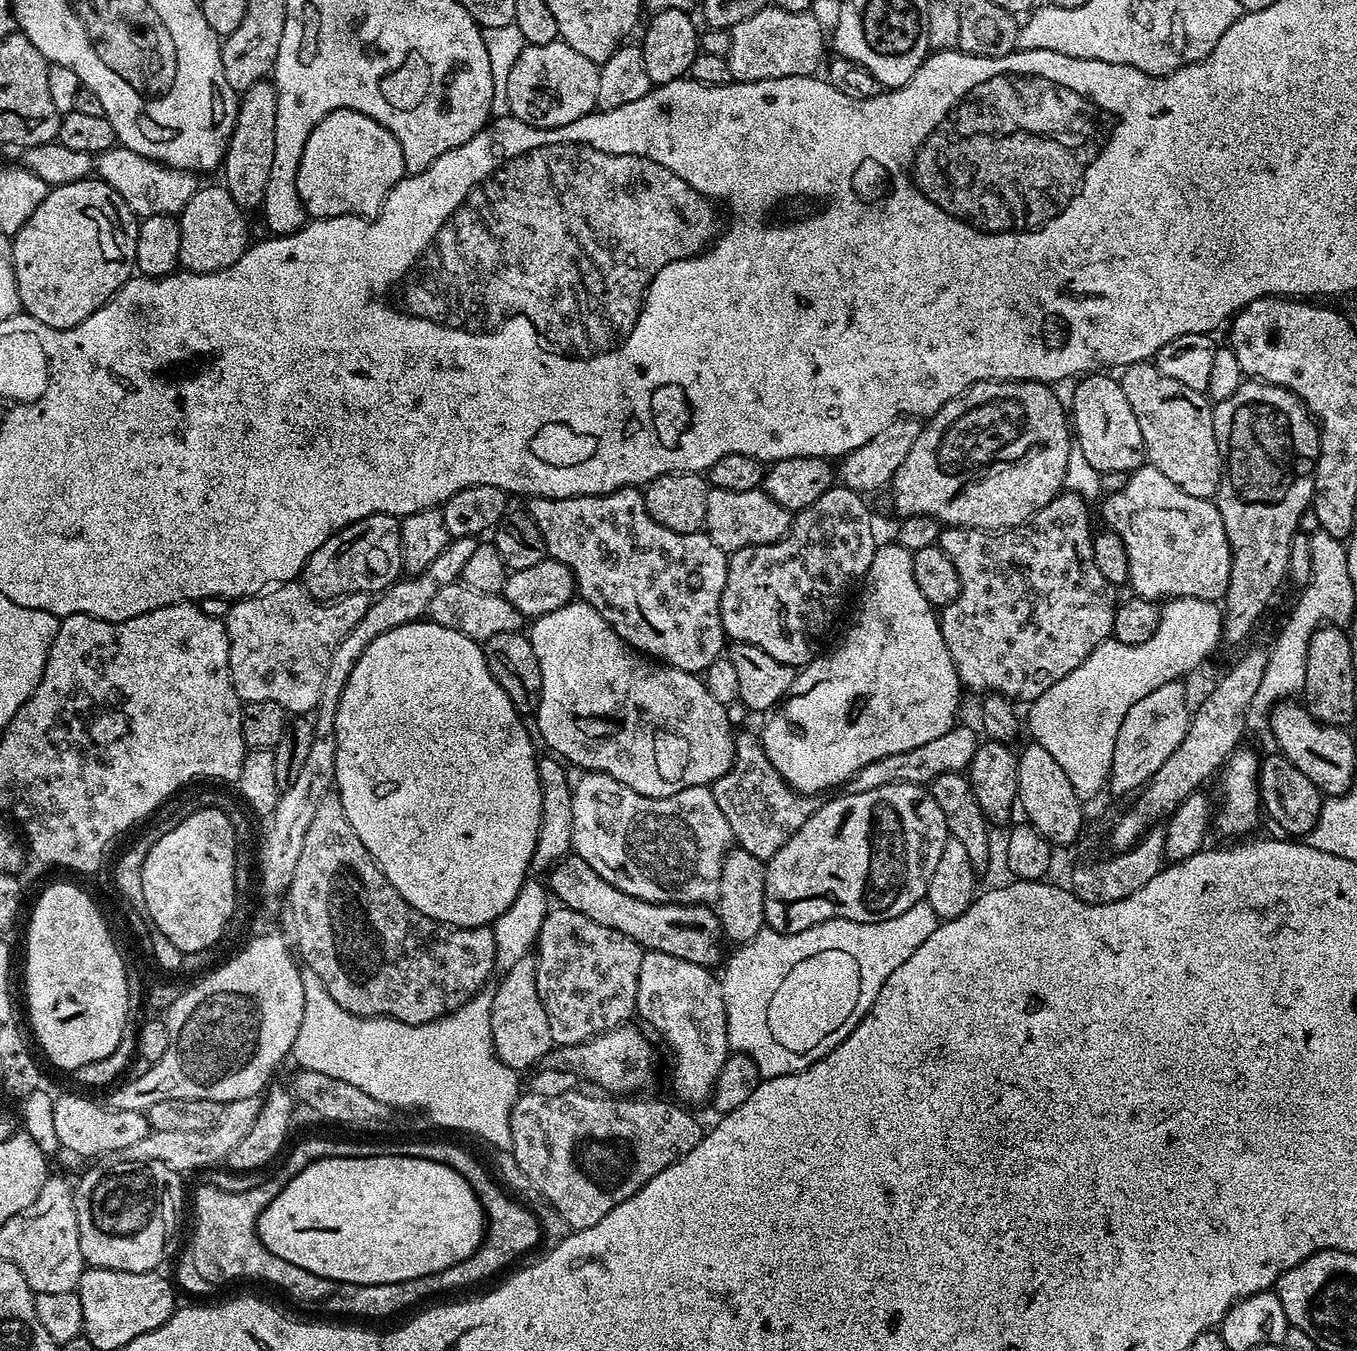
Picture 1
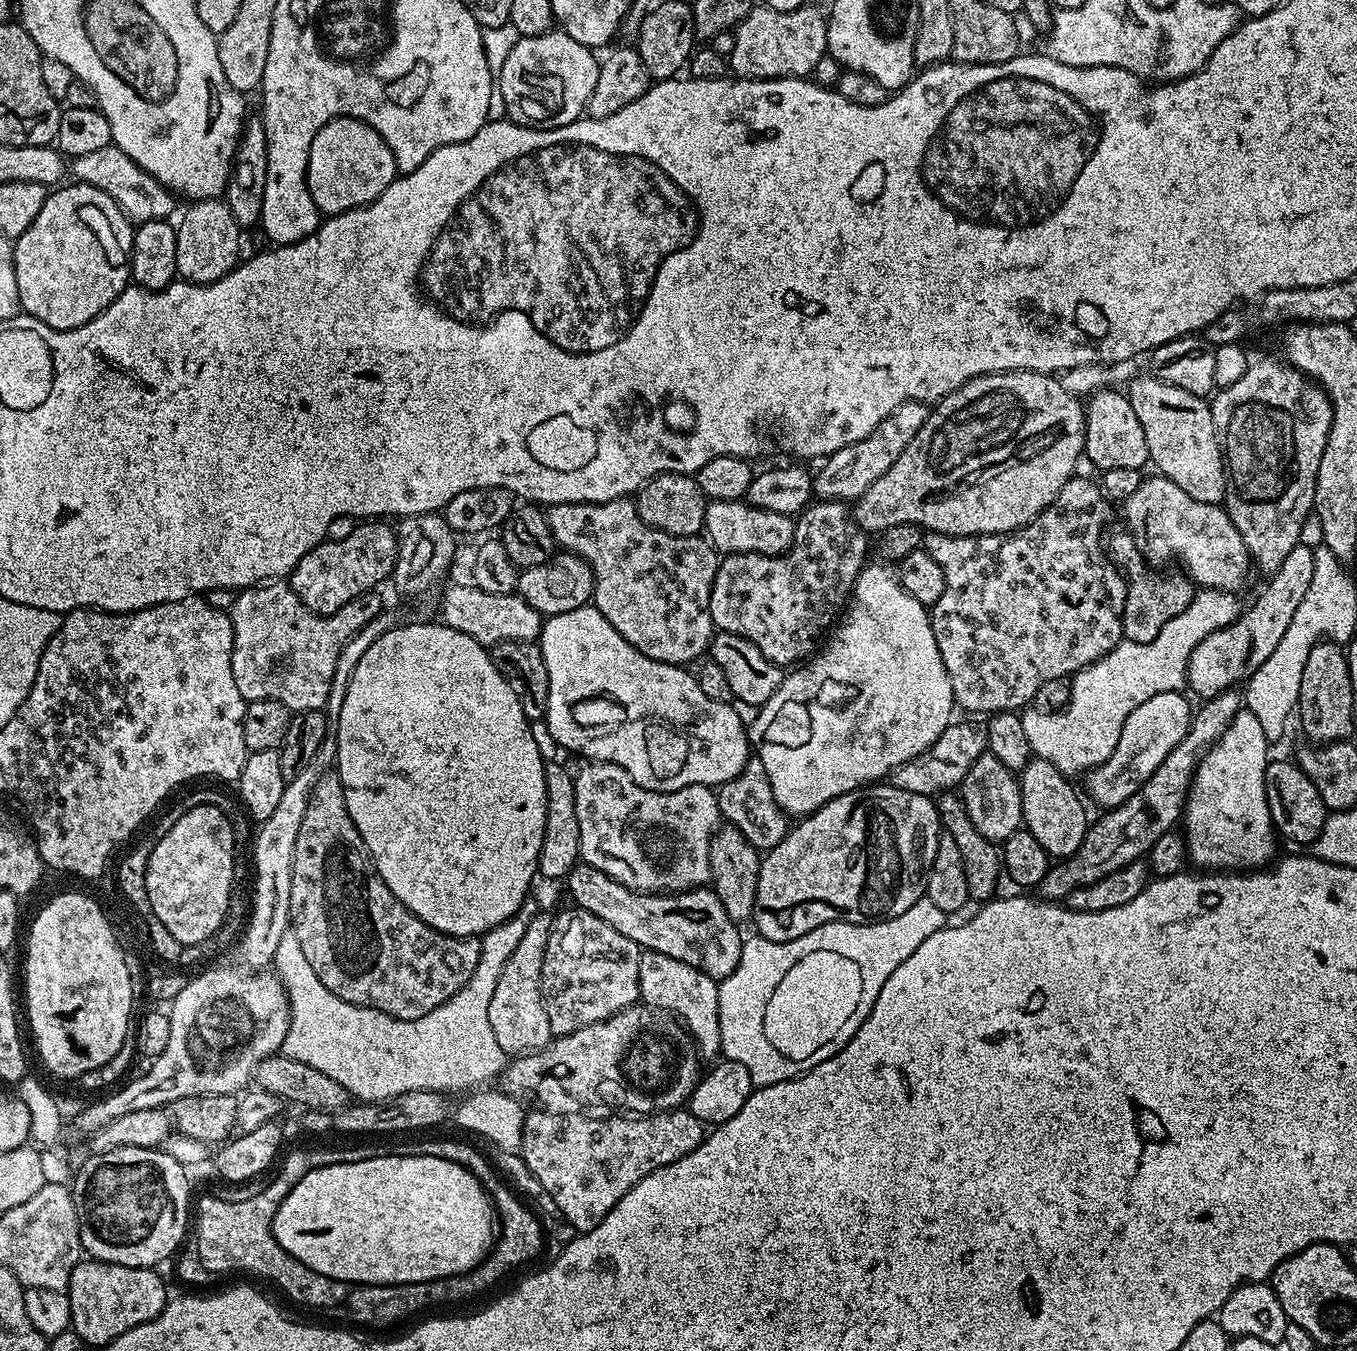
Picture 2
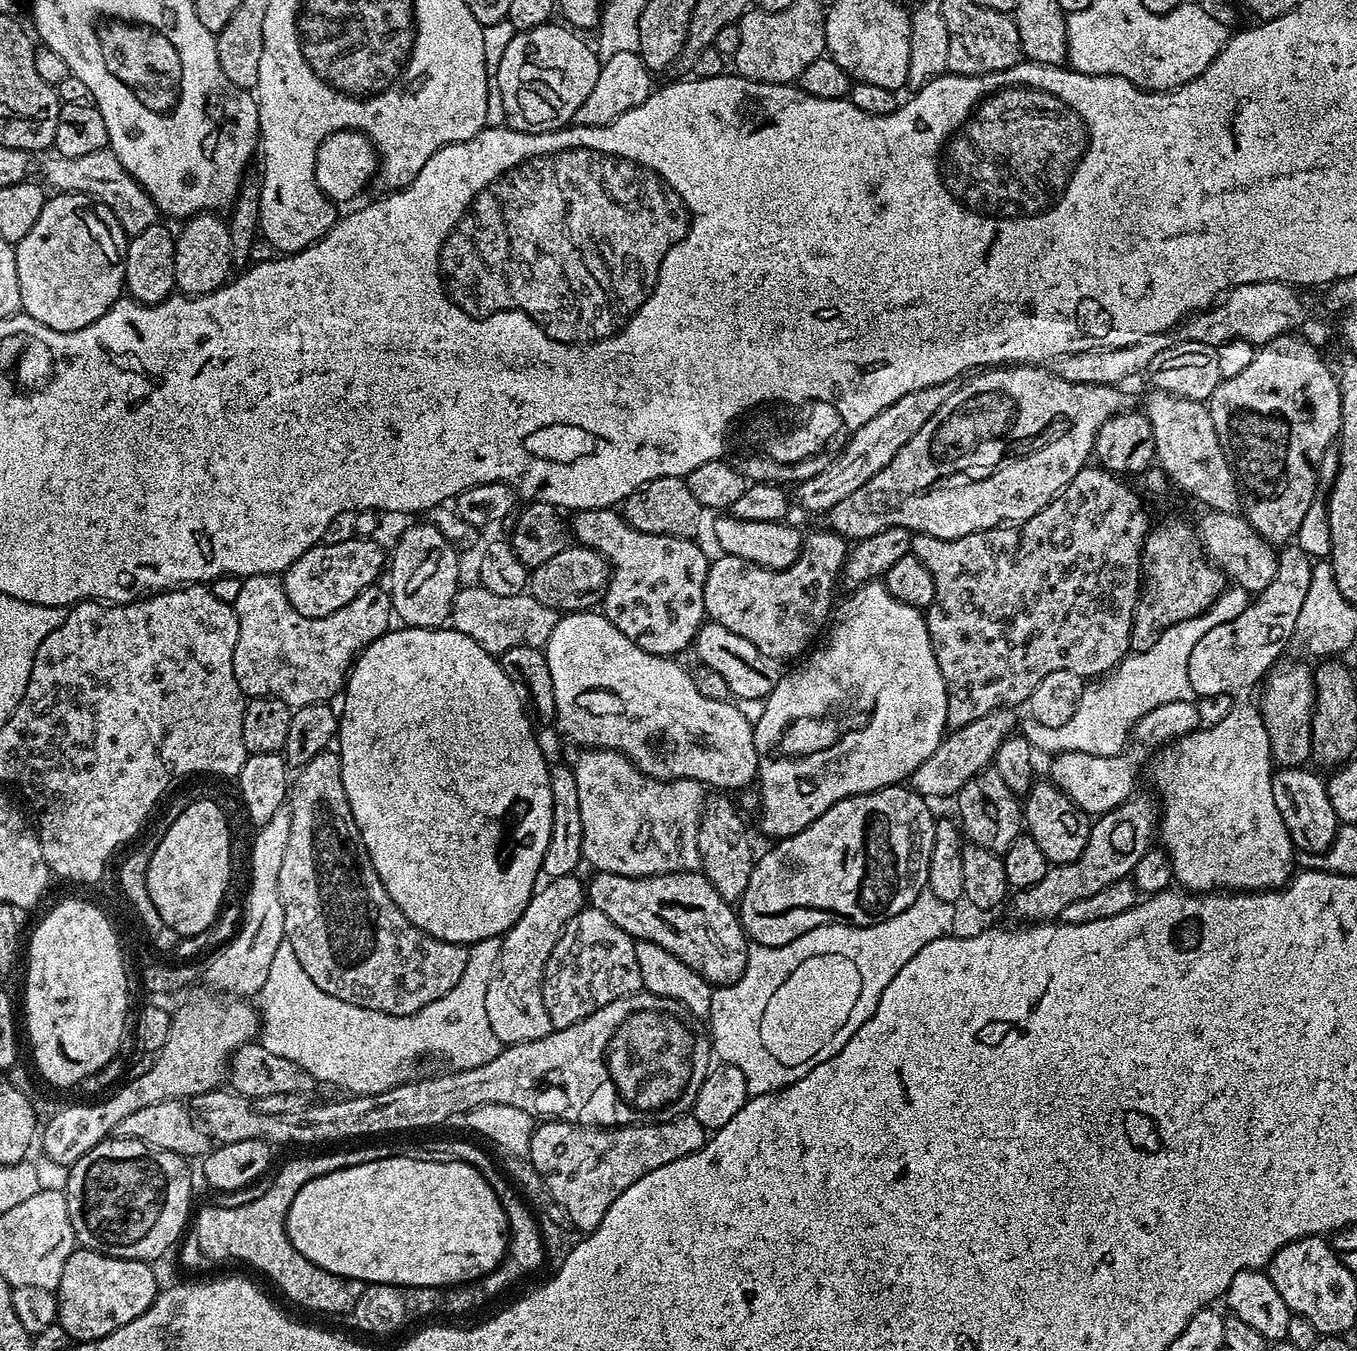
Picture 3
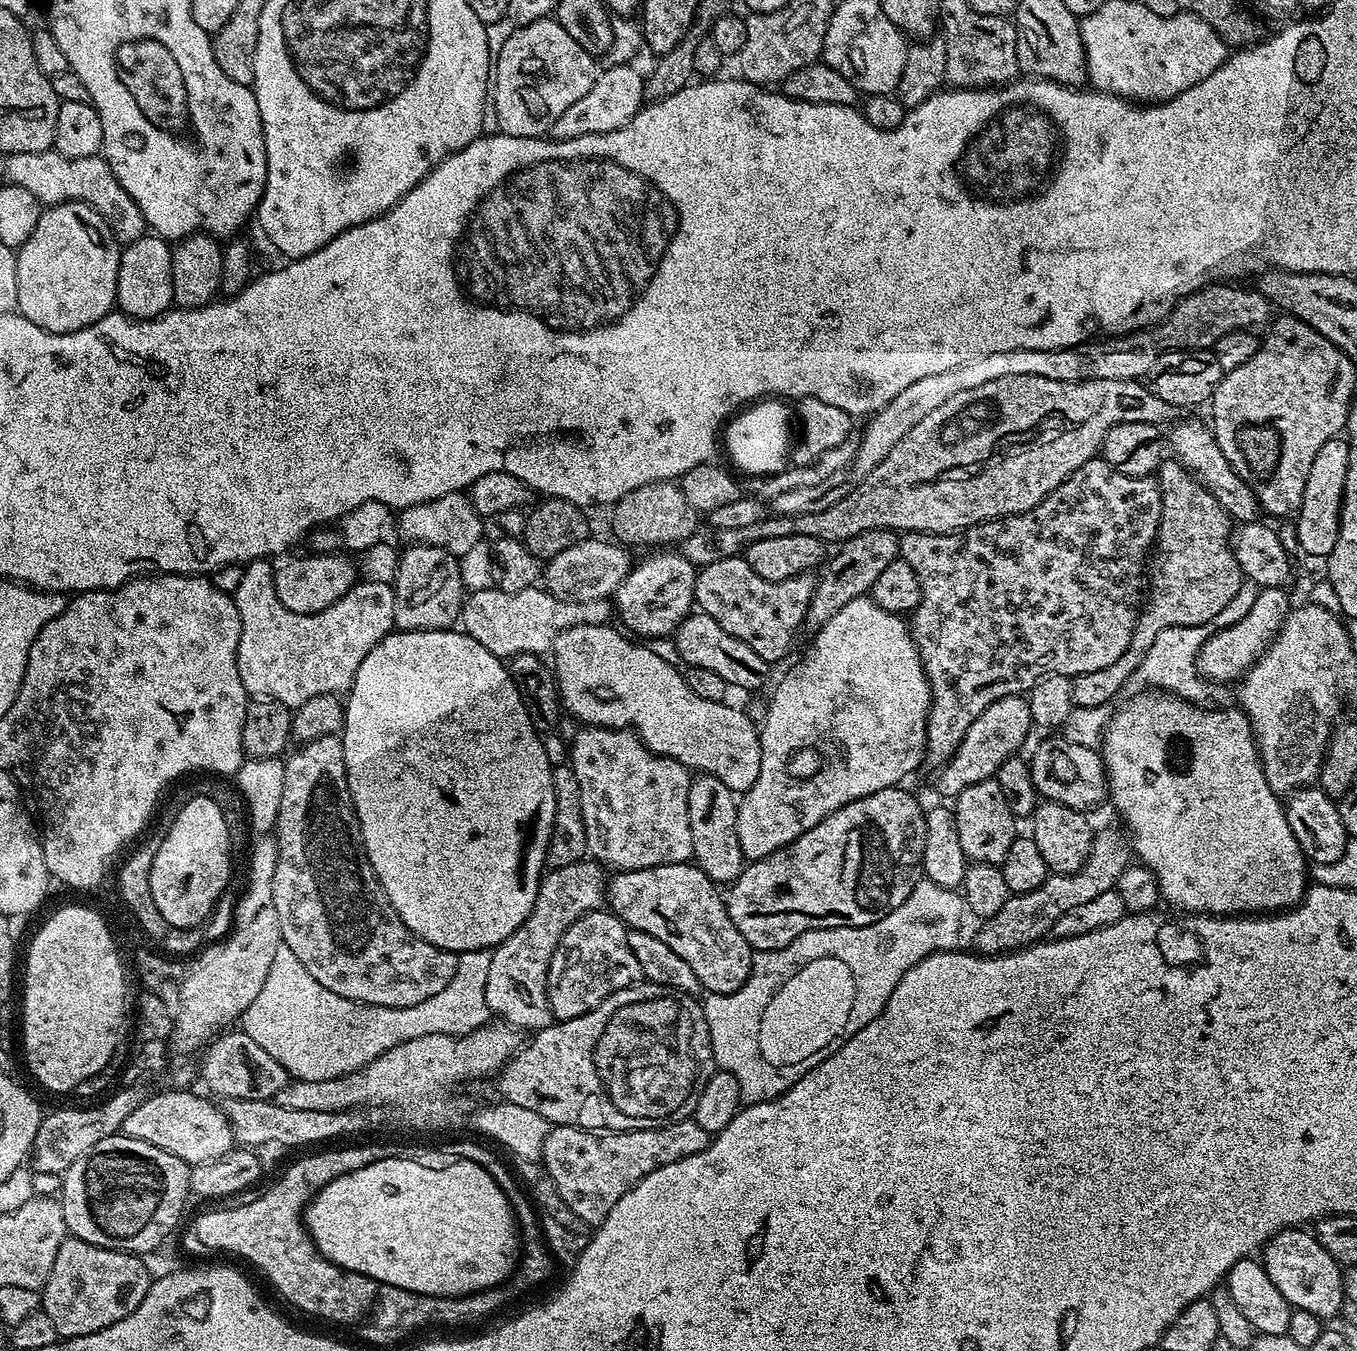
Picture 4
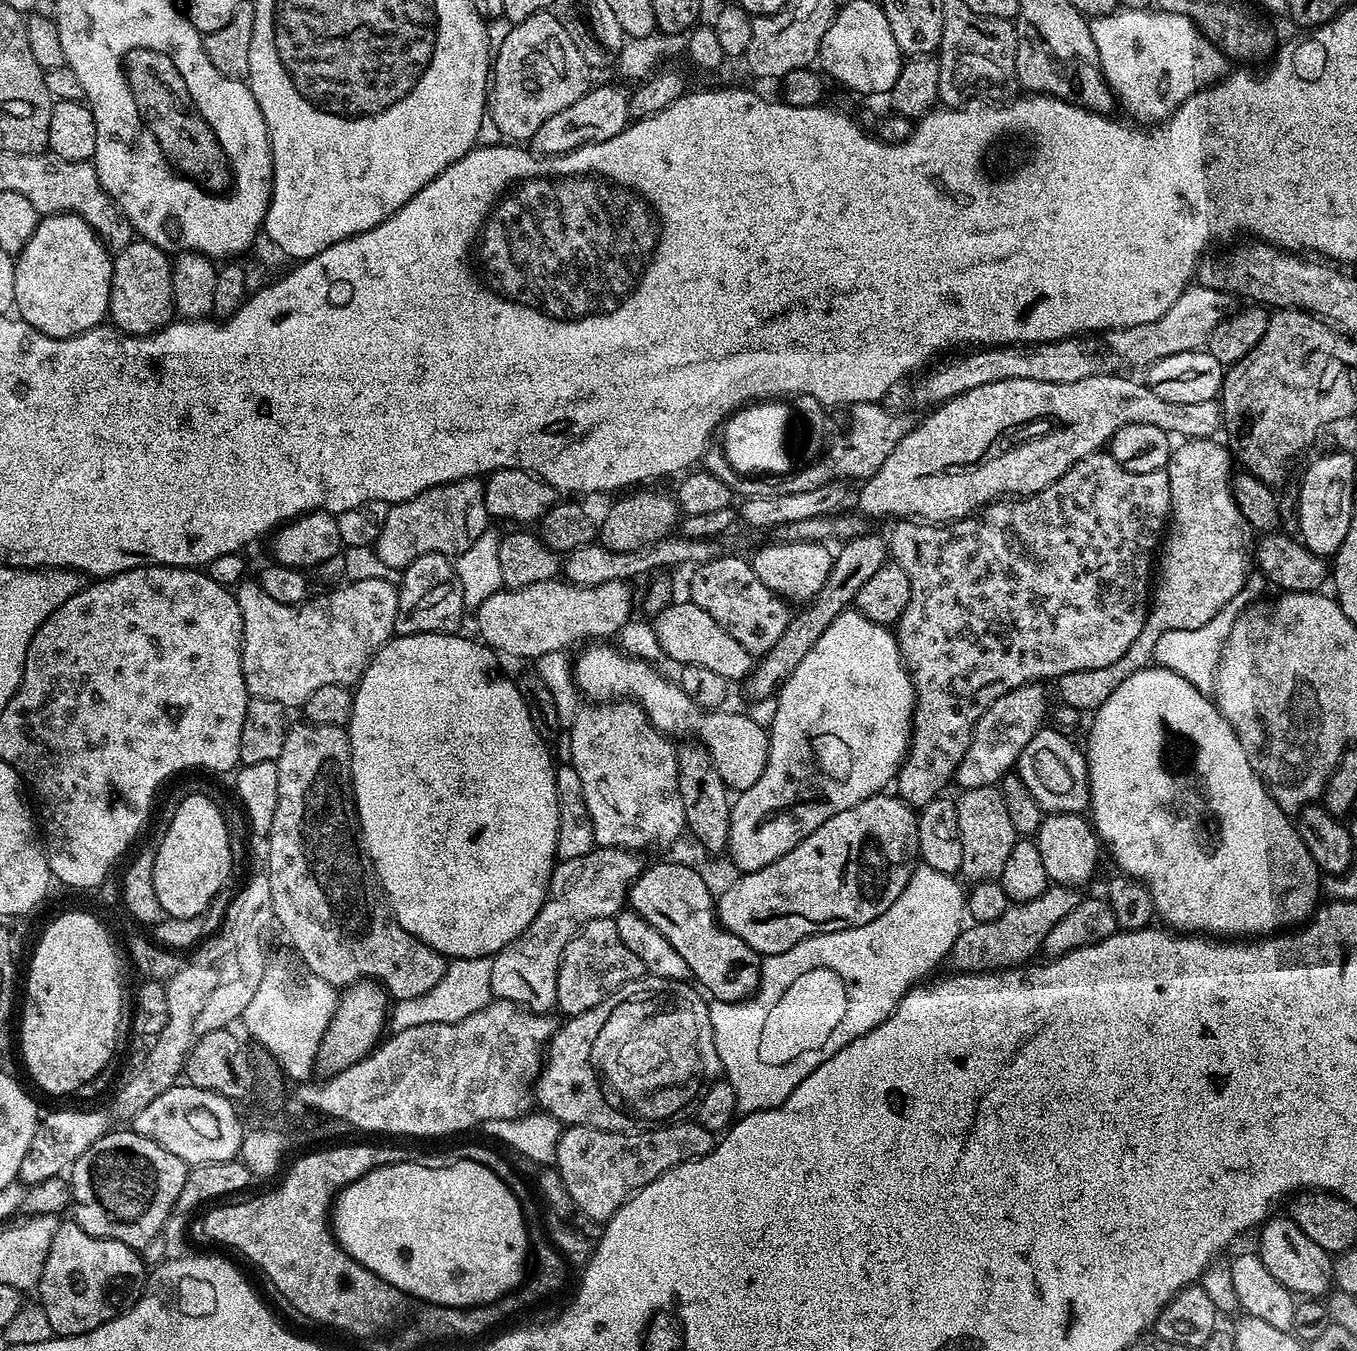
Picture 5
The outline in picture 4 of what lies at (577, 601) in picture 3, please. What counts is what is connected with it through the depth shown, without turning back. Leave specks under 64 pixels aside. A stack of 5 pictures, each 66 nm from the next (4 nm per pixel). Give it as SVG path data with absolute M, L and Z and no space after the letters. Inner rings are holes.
M589 536L552 556L542 570L542 582L547 591L563 601L598 601L615 595L632 570L634 558L623 545L609 541Z

